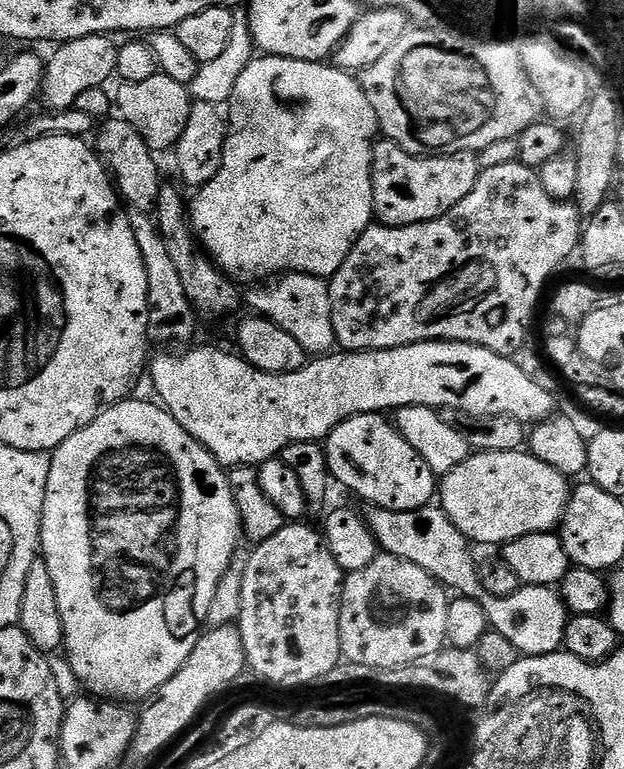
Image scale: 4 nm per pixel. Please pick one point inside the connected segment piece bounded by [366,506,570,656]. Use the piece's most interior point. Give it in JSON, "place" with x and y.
{"place":[533,619]}

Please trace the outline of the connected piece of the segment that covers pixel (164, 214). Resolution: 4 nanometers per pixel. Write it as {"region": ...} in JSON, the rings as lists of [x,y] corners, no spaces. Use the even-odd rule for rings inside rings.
{"region":[[[168,184],[161,185],[159,200],[155,206],[156,223],[161,234],[166,251],[177,269],[186,298],[201,318],[218,320],[242,308],[242,298],[238,292],[239,287],[215,263],[199,245],[191,225],[187,221],[188,208],[179,190]],[[240,296],[240,298],[239,298]]]}

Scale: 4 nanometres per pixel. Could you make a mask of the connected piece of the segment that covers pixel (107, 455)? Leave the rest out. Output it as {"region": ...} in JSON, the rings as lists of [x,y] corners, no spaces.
{"region":[[[125,398],[105,408],[86,427],[79,428],[51,453],[52,465],[50,478],[46,482],[46,502],[40,535],[42,558],[50,570],[54,594],[58,594],[66,658],[81,685],[85,689],[89,688],[93,697],[107,698],[113,702],[143,701],[163,684],[170,682],[174,674],[178,674],[178,670],[194,650],[197,633],[201,631],[200,623],[203,625],[207,621],[210,602],[214,602],[214,590],[218,588],[222,574],[237,555],[236,543],[241,543],[242,540],[240,515],[230,494],[227,471],[197,440],[190,438],[190,434],[186,434],[186,430],[182,430],[182,426],[178,426],[176,419],[164,411],[159,403],[132,399]]]}

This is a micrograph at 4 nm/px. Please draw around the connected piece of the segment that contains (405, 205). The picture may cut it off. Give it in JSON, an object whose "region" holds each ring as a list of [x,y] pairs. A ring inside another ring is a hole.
{"region":[[[381,139],[372,145],[372,206],[374,216],[390,228],[430,222],[442,218],[470,190],[481,174],[475,152],[456,152],[452,156],[411,156],[392,140]]]}

